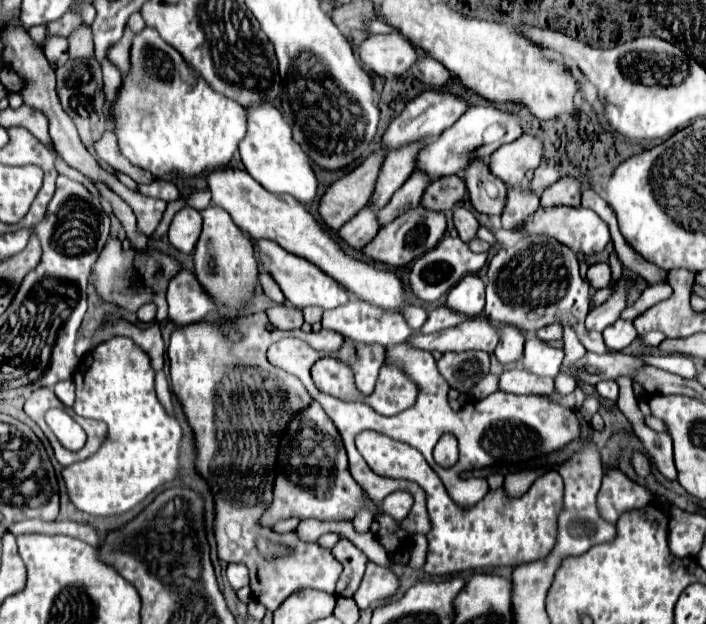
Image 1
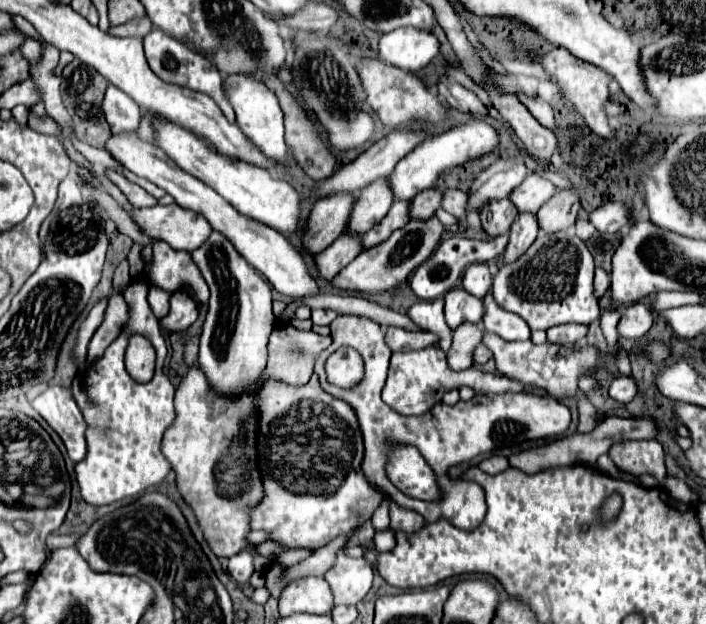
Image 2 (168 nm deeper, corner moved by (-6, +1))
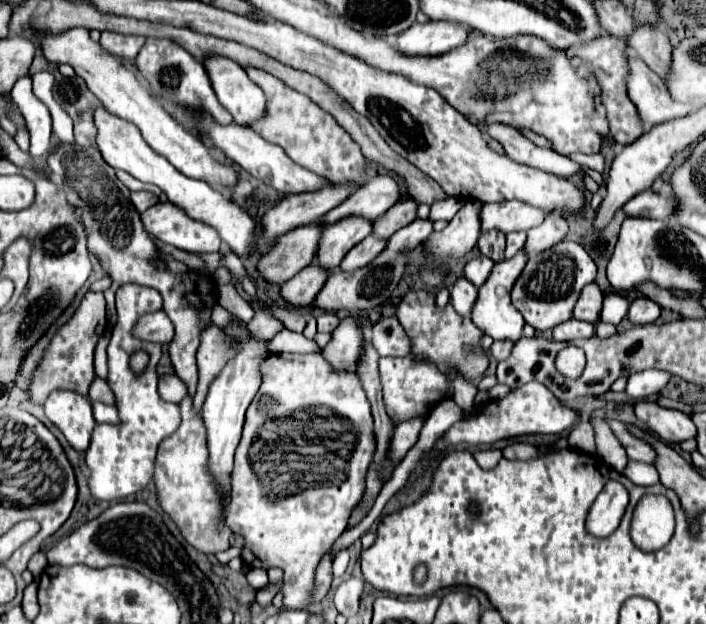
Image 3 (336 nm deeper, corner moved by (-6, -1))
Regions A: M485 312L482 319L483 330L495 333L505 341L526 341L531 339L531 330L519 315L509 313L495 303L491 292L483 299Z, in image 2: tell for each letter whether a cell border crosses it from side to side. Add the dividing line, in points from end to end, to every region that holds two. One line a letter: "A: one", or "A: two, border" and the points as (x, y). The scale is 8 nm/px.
A: one

